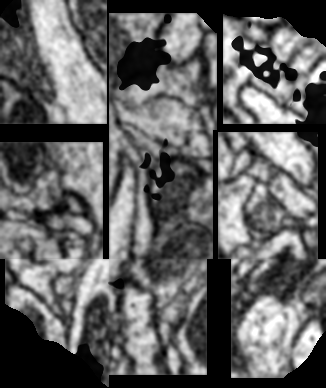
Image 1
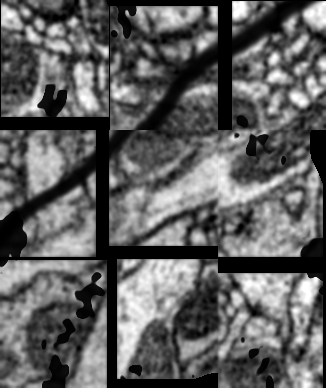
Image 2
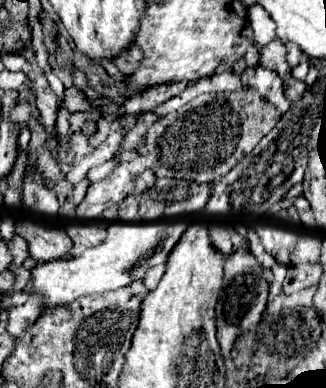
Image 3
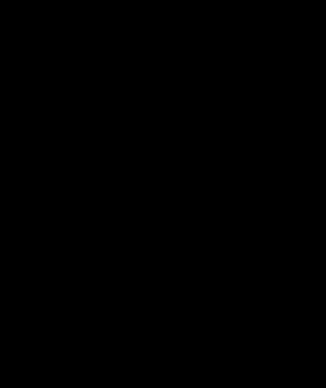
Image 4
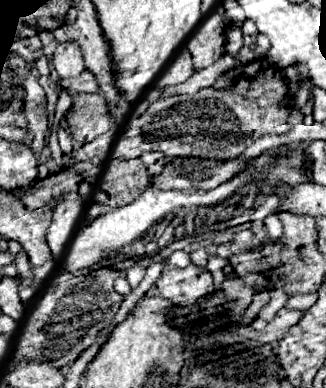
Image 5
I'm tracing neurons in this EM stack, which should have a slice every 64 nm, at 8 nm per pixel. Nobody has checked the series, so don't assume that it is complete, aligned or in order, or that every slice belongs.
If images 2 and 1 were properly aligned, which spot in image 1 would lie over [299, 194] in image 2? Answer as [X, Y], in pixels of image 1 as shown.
[60, 295]

